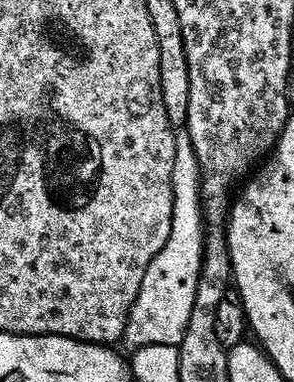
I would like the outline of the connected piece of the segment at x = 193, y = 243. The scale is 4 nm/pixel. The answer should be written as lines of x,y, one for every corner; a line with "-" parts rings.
187,133
177,135
175,165
171,169
173,216
167,245
155,253
151,265
143,273
143,285
129,310
124,342
136,349
143,345
171,345
176,348
183,341
191,305
195,305
195,289
199,285
203,249
205,248
205,218
201,216
201,170

